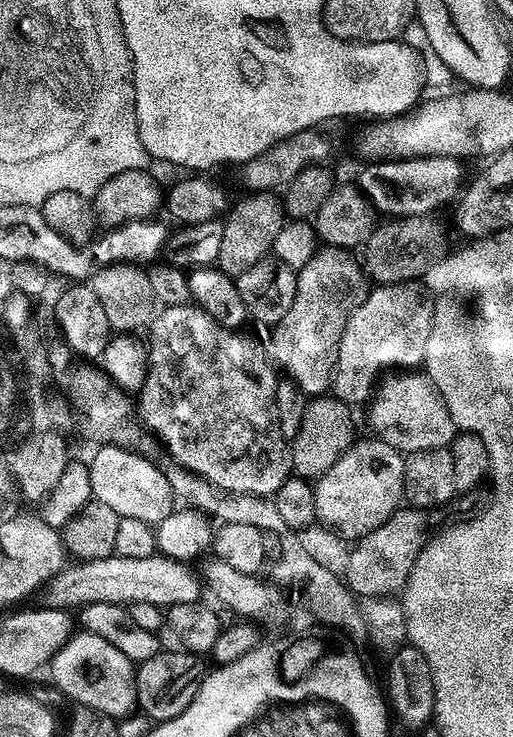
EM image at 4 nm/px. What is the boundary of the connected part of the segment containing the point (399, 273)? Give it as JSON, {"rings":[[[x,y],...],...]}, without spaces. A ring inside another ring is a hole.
{"rings":[[[431,215],[422,217],[406,216],[388,225],[377,227],[368,243],[363,245],[362,264],[367,275],[377,285],[410,284],[427,277],[427,274],[446,255],[448,240],[444,228]]]}

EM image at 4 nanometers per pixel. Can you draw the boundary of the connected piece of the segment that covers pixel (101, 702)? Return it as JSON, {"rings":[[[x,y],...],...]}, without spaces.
{"rings":[[[80,630],[56,652],[50,661],[52,680],[77,705],[98,710],[104,716],[127,717],[137,707],[136,673],[133,661],[114,650],[106,638]]]}

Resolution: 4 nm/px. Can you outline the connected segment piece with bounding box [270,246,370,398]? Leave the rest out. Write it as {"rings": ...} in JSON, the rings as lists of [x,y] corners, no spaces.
{"rings":[[[324,246],[316,251],[314,258],[298,269],[294,306],[271,329],[271,359],[288,371],[287,375],[309,398],[323,396],[331,389],[342,330],[346,330],[350,314],[362,306],[370,291],[370,280],[361,261],[352,256],[355,255],[347,248]]]}

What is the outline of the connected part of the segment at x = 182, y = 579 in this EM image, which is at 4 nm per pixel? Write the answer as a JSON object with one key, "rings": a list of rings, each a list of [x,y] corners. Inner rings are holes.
{"rings":[[[115,554],[101,560],[85,560],[61,568],[46,584],[43,607],[79,610],[85,604],[110,602],[129,606],[136,602],[156,604],[161,610],[174,604],[195,604],[201,599],[202,580],[180,560],[157,554],[150,558],[122,558]]]}

